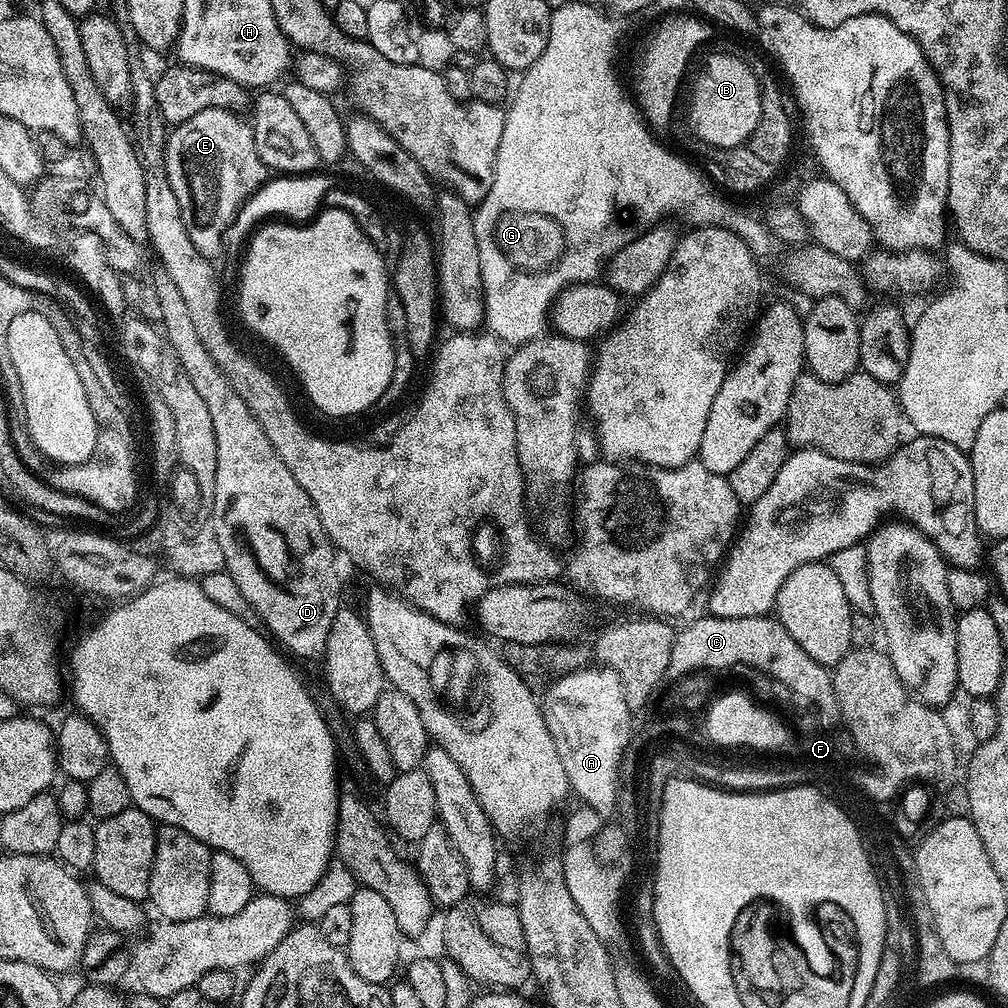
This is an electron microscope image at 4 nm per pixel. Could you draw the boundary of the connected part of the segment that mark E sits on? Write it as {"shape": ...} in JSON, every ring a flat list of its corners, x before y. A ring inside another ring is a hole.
{"shape":[[225,108,202,110,167,133,164,169,178,198,178,210,198,254,213,256,220,234,238,204,244,204,269,179,270,169,258,158,252,125,241,113]]}

